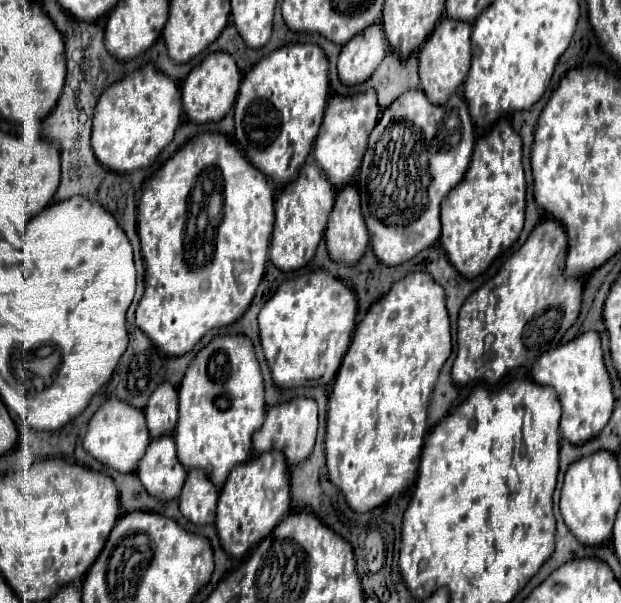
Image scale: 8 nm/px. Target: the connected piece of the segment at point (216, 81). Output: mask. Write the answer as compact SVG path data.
M228 52L208 54L198 66L190 70L190 74L186 76L182 84L182 106L184 106L186 116L192 122L200 122L200 124L218 122L220 118L226 116L230 106L234 104L238 88L240 88L240 80L242 80L242 74Z

